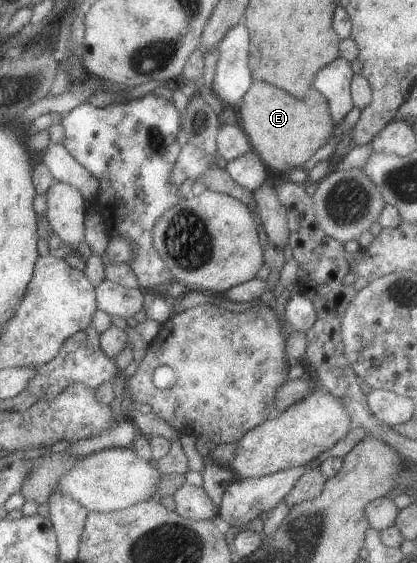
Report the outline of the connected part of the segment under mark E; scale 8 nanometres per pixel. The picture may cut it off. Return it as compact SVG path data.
M255 81L246 95L240 117L241 125L249 134L255 151L274 171L286 174L309 162L329 142L336 129L329 113L329 101L320 91L311 88L305 99L297 99L286 89L266 81Z

